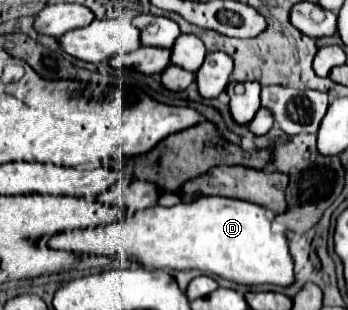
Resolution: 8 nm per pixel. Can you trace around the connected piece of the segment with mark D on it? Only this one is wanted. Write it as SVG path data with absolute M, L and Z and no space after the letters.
M200 197L192 203L180 203L174 207L150 207L136 211L132 217L126 217L120 223L110 223L104 227L94 229L80 229L80 231L66 231L44 239L44 243L52 249L66 249L78 251L88 255L112 255L113 269L137 269L135 262L140 261L144 267L154 269L200 269L204 273L212 273L236 283L244 285L280 285L288 287L294 283L294 259L288 249L288 237L284 231L272 233L272 215L266 207L256 203L246 203L240 199L228 197Z

